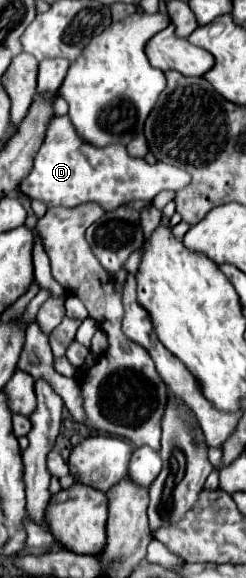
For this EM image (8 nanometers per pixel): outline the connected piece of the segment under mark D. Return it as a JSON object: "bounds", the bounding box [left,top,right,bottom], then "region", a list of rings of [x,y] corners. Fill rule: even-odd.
{"bounds":[20,117,190,211],"region":[[[52,117],[44,141],[36,151],[32,171],[20,181],[20,191],[26,197],[42,201],[46,207],[76,207],[94,201],[104,207],[104,211],[114,211],[114,207],[132,201],[152,201],[164,189],[178,191],[190,183],[190,175],[180,167],[168,163],[148,165],[144,159],[128,155],[126,147],[90,147],[86,141],[78,139],[70,119]]]}

